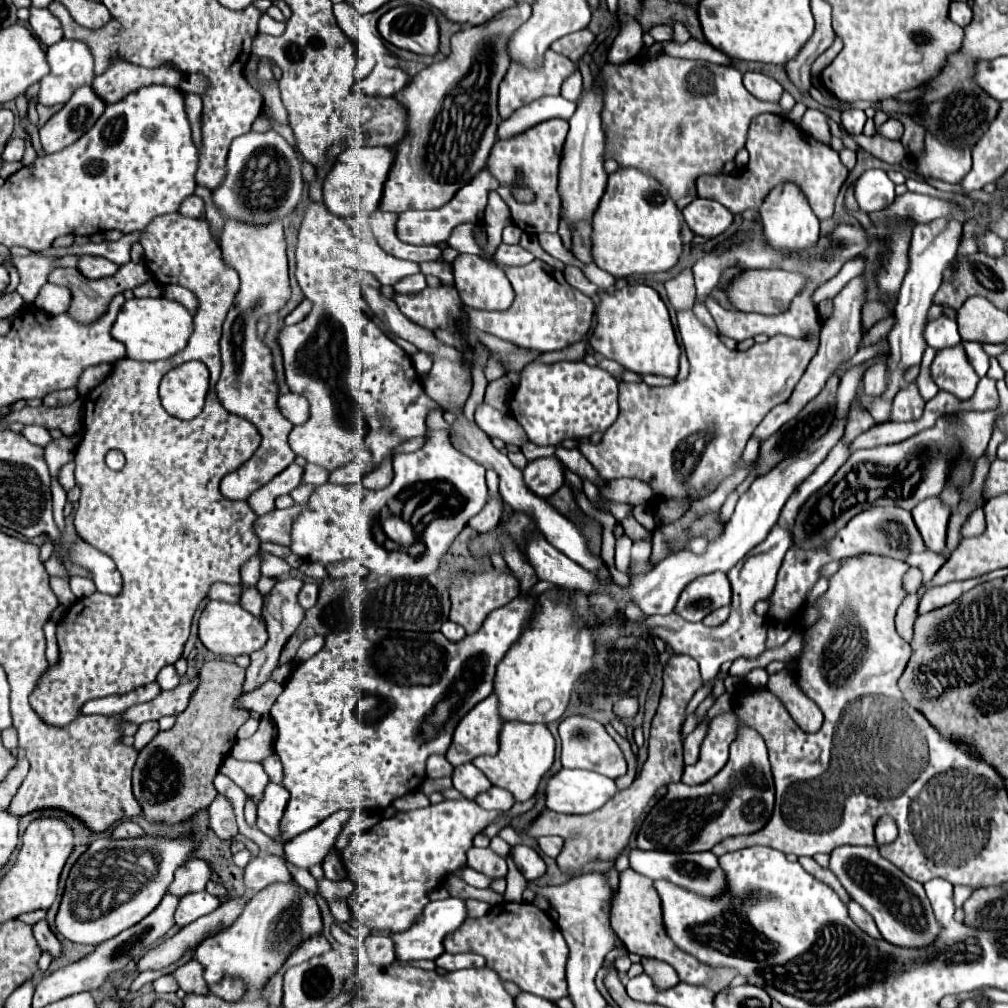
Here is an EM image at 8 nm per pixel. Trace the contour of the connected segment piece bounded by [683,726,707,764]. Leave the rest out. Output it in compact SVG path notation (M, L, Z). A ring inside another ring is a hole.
M701 726L701 728L697 728L697 730L693 730L687 738L685 738L685 764L695 764L697 762L697 756L699 756L699 746L701 746L701 742L703 742L703 738L705 738L705 734L707 734L707 726Z

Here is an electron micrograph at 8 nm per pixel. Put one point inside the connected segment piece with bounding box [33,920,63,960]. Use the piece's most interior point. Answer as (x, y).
(45, 938)

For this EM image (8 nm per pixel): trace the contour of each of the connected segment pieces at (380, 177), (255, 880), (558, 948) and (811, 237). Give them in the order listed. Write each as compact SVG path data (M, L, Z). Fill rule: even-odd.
M363 146L363 148L353 148L353 152L351 152L351 148L347 148L345 152L341 152L337 156L335 166L331 168L329 176L323 182L323 202L337 216L375 212L381 202L381 190L383 190L383 184L387 180L389 170L391 170L391 162L393 162L393 152L389 148ZM337 184L345 184L349 188L343 188L339 192Z
M259 854L245 866L245 888L259 892L275 882L291 882L291 874L285 862L271 854Z
M501 902L481 918L467 918L467 922L459 926L459 930L443 938L443 946L449 954L481 954L487 960L487 968L497 972L501 980L517 984L523 992L547 998L551 1002L567 996L567 942L559 926L555 926L555 922L551 922L551 918L543 910L529 902Z
M785 182L785 184L775 186L767 194L767 198L763 200L763 204L759 208L759 214L763 218L763 228L765 228L767 242L783 254L787 254L785 250L813 246L819 238L819 218L813 214L813 210L811 210L805 194L801 192L801 188L793 182Z

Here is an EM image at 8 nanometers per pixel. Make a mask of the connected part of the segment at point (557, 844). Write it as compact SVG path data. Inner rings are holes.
M541 836L541 838L537 838L537 842L539 842L539 848L543 850L543 854L547 854L551 858L557 858L557 854L563 848L563 840L559 836Z

